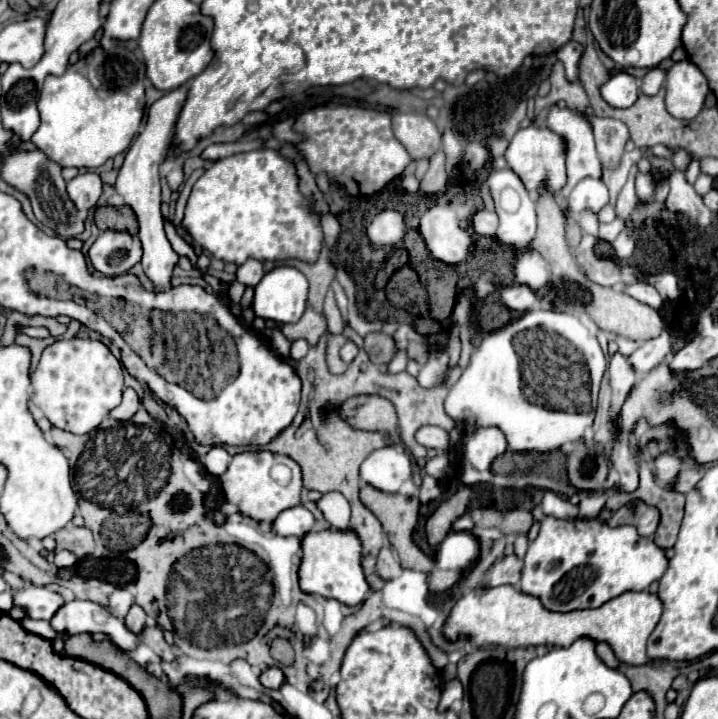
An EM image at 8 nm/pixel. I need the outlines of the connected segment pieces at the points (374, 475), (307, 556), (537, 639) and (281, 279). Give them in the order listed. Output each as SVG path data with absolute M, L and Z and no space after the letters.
M396 445L376 449L360 465L360 479L386 493L396 493L410 475L410 459Z
M320 529L310 531L302 539L302 565L300 565L300 589L312 595L332 597L344 605L360 605L370 593L370 585L364 577L360 555L362 543L356 531L348 529Z
M500 585L500 587L476 587L470 593L466 593L452 609L452 615L446 621L444 635L448 639L468 637L476 647L480 645L502 645L502 647L528 647L528 645L560 645L568 647L578 637L592 637L594 641L606 641L614 649L620 663L626 665L644 665L650 659L646 657L646 641L654 627L658 625L662 615L662 603L658 595L652 595L648 591L626 591L624 595L618 595L616 599L610 599L604 603L604 607L596 609L584 609L584 611L568 611L568 613L556 613L548 611L540 599L534 595L524 595L512 585Z
M280 265L268 271L254 287L252 309L256 317L276 323L296 323L304 309L308 295L306 277L290 265Z

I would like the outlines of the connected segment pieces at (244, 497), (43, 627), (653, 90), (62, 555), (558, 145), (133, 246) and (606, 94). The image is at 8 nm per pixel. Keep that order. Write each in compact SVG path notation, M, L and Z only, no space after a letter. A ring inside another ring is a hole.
M248 451L248 453L238 453L232 457L228 469L224 475L220 475L220 483L226 495L226 501L238 505L238 509L256 519L256 521L268 521L272 523L278 513L284 509L296 507L300 503L302 495L302 473L296 461L292 461L286 455L280 453L270 453L270 451ZM284 465L286 473L276 475L276 467Z
M26 617L26 619L22 619L20 623L22 623L22 627L24 627L26 631L30 631L30 633L34 633L34 635L40 635L40 637L44 637L44 639L54 641L54 639L58 637L58 633L52 629L52 625L50 625L48 621L34 621L34 619Z
M654 67L654 69L650 69L650 71L644 75L640 91L642 91L644 95L656 95L656 93L660 91L664 79L666 79L666 71L660 69L660 67Z
M58 551L54 555L54 565L56 567L72 567L76 563L76 555L72 555L70 551Z
M526 127L520 129L514 139L508 145L506 161L510 169L522 179L528 191L548 191L558 193L564 189L568 177L566 177L566 141L562 135L550 131L550 129L538 129L538 127Z
M104 231L90 247L88 259L106 277L122 275L142 257L140 241L126 231Z
M618 73L600 85L600 95L610 107L628 109L638 99L636 79L628 73Z

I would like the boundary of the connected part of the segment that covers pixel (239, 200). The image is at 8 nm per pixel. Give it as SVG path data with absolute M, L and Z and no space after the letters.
M272 149L238 153L206 169L188 197L184 227L216 259L236 265L248 257L316 261L322 241L318 215L310 215L310 203L298 191L296 169Z

